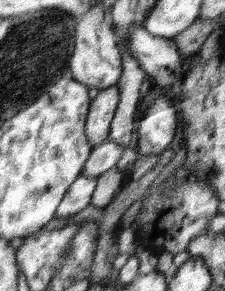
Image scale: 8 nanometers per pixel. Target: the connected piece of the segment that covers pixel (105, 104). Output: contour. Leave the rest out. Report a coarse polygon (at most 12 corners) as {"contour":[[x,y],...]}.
{"contour":[[120,87],[100,90],[87,118],[89,144],[109,136],[120,104]]}

